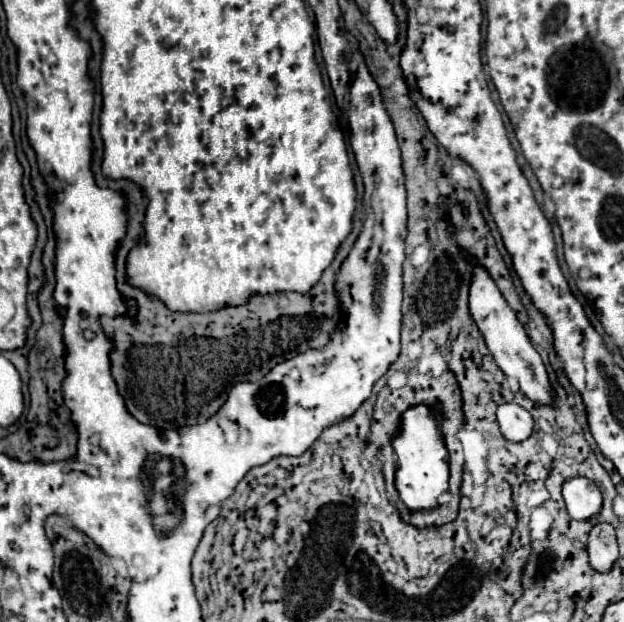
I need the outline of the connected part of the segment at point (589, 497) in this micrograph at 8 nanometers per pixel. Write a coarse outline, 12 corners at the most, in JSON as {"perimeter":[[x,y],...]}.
{"perimeter":[[586,477],[564,481],[570,517],[594,517],[602,507],[596,483]]}

